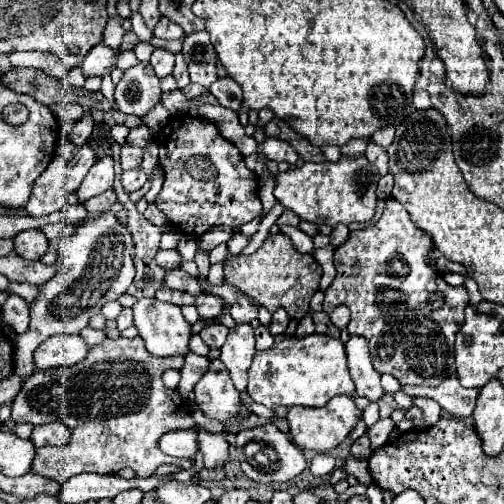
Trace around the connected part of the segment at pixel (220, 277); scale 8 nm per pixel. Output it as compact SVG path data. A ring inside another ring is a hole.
M224 261L211 265L207 278L211 284L221 285L224 283L223 267Z

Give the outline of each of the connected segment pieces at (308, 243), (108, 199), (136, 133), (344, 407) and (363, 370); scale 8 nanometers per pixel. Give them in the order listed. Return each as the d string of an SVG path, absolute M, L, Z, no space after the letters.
M286 226L286 228L282 228L282 232L284 232L286 236L290 236L290 238L292 238L292 242L294 242L294 246L296 246L296 250L298 250L298 252L302 252L302 254L312 254L312 252L314 252L312 238L310 238L308 234L304 234L300 228Z
M108 190L108 192L100 194L100 196L90 198L84 206L86 206L86 210L88 210L90 214L102 214L102 212L110 210L110 206L112 206L114 202L116 202L116 194L114 194L114 190Z
M146 126L132 128L132 130L130 130L130 134L128 134L128 138L126 138L126 142L128 142L128 144L132 144L132 146L140 146L140 148L148 146L148 142L150 142L150 140L152 140L152 132L150 132Z
M336 396L326 406L314 410L314 408L302 408L294 406L288 408L288 424L290 424L290 436L300 448L308 448L314 452L328 452L342 444L342 440L356 428L356 422L362 418L362 410L354 404L352 396Z
M350 336L346 342L346 354L350 374L356 384L356 394L368 398L370 402L378 402L384 396L384 388L380 386L380 374L372 368L368 342L360 336Z

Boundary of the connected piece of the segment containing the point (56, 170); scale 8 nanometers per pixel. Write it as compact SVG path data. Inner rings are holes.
M58 156L54 162L50 162L50 166L34 184L32 196L26 204L26 212L30 216L46 216L66 208L68 192L64 188L64 176L66 176L66 160Z

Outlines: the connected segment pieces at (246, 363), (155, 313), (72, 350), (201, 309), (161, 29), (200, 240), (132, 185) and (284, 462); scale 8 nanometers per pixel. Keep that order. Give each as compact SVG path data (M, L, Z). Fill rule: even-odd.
M238 324L234 330L230 330L228 340L220 348L220 360L228 368L238 392L246 392L248 370L250 370L252 358L256 354L254 344L256 342L254 342L252 326L250 324Z
M142 298L132 306L132 310L134 326L152 356L168 358L186 356L190 352L188 340L192 336L192 326L184 320L180 306L156 298Z
M58 334L48 338L36 350L36 370L64 368L82 362L88 354L88 344L80 334Z
M200 294L196 296L194 306L198 308L198 314L202 316L202 320L216 318L222 312L222 298L212 296L212 294Z
M160 18L160 22L154 28L154 36L164 38L164 40L176 40L176 38L184 38L184 30L172 24L168 18Z
M220 227L213 231L206 232L196 239L198 250L209 252L220 244L226 244L226 242L228 242L228 240L232 237L233 233L232 228L230 227Z
M138 168L138 170L128 170L122 174L122 186L124 190L130 194L134 190L138 190L142 184L146 182L146 174Z
M264 424L252 430L242 430L236 434L236 454L240 458L240 466L242 472L260 484L282 484L288 482L292 478L296 478L298 474L304 472L306 468L306 458L302 454L302 450L292 444L288 440L288 436L284 432L280 432L274 424Z

